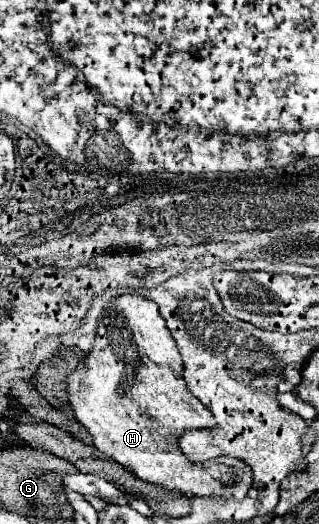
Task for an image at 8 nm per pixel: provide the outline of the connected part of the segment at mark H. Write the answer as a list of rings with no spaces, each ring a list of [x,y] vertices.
[[[121,295],[113,299],[99,319],[95,345],[87,353],[87,359],[81,359],[81,365],[75,369],[67,369],[65,377],[61,379],[63,383],[59,389],[61,397],[55,427],[67,429],[73,437],[77,437],[77,423],[81,423],[89,431],[93,447],[137,473],[141,481],[161,485],[169,491],[189,493],[205,499],[213,497],[219,501],[241,501],[249,491],[249,485],[253,483],[253,471],[243,461],[237,461],[235,457],[215,457],[213,461],[203,461],[203,465],[197,465],[181,453],[181,435],[193,429],[213,429],[215,417],[209,413],[209,409],[205,409],[205,405],[201,405],[201,401],[197,401],[197,397],[189,393],[183,379],[181,353],[153,301],[139,295]]]

